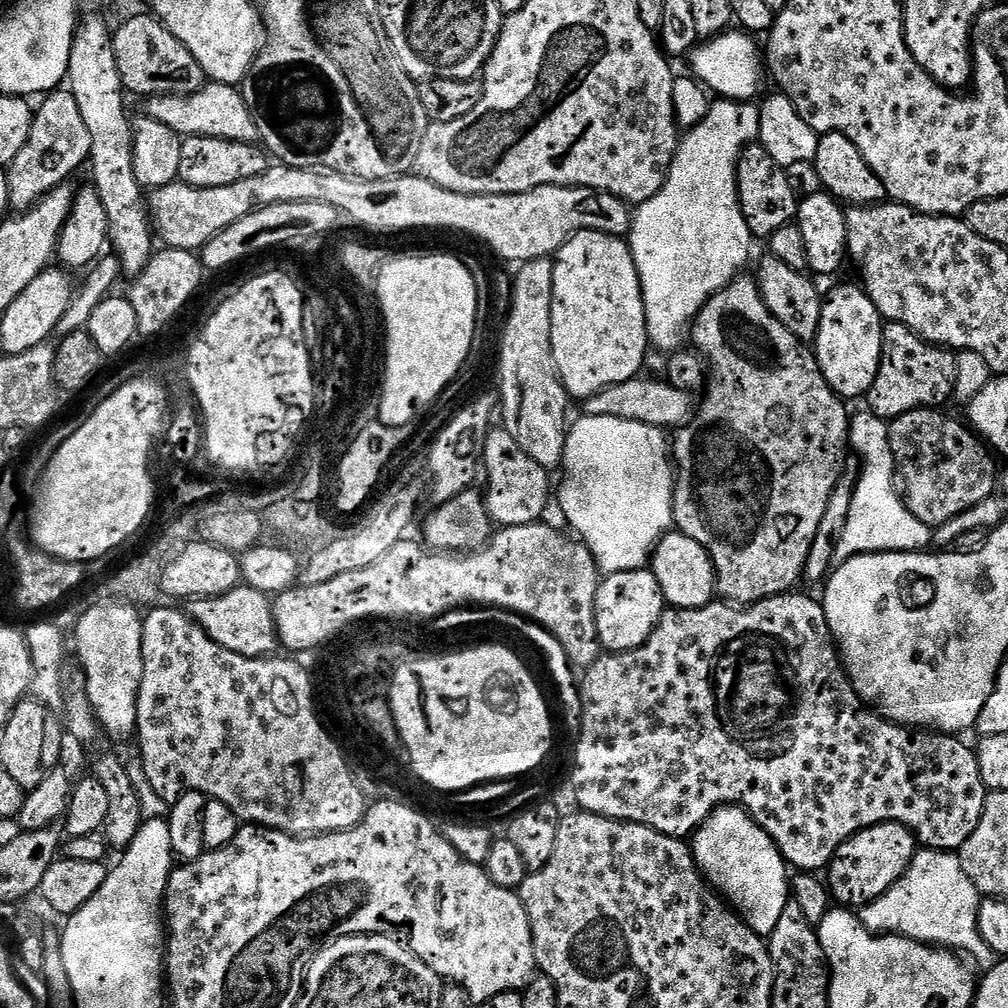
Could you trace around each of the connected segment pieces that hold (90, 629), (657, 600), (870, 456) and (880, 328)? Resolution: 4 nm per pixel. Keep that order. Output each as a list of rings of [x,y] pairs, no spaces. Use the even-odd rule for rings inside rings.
[[[125,602],[96,604],[80,616],[76,624],[76,652],[80,655],[79,667],[84,673],[90,706],[94,706],[96,718],[103,735],[112,740],[132,740],[136,735],[136,699],[142,682],[142,630],[144,621],[139,607]]]
[[[647,568],[605,575],[596,595],[596,625],[601,649],[605,653],[629,652],[642,646],[660,624],[666,610],[658,578]]]
[[[870,410],[863,411],[853,411],[848,422],[848,443],[851,451],[860,455],[862,467],[854,502],[850,502],[846,530],[842,533],[842,542],[838,542],[836,560],[840,562],[862,552],[918,552],[932,544],[933,529],[910,514],[898,491],[896,463],[890,450],[889,421]]]
[[[859,283],[840,284],[832,293],[823,297],[822,318],[818,322],[818,334],[814,341],[814,355],[822,370],[822,378],[826,378],[832,391],[842,398],[848,396],[867,397],[870,386],[874,386],[874,378],[878,378],[878,366],[882,358],[882,342],[884,341],[885,319],[878,306],[870,302],[868,293]]]

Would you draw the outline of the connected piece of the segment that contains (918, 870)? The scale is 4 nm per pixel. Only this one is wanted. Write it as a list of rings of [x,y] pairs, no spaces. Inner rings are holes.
[[[920,850],[902,878],[894,882],[886,894],[859,909],[858,915],[871,932],[905,936],[923,944],[955,950],[965,957],[992,962],[997,959],[997,954],[982,942],[982,934],[978,930],[981,899],[974,882],[966,878],[966,870],[962,870],[962,862],[956,852]]]

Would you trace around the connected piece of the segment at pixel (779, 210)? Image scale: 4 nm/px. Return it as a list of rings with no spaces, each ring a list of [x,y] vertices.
[[[760,143],[749,144],[745,148],[736,167],[736,189],[740,195],[740,209],[746,217],[746,226],[750,226],[753,237],[767,238],[774,234],[774,230],[782,230],[782,226],[793,223],[796,219],[798,195],[788,181],[789,173]]]

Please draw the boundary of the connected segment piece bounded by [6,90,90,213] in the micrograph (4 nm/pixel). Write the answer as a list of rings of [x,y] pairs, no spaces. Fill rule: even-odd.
[[[57,90],[49,92],[35,109],[32,118],[30,138],[26,138],[26,146],[18,153],[18,158],[8,165],[9,205],[17,213],[28,211],[39,200],[48,195],[52,189],[65,183],[71,172],[87,165],[90,160],[90,130],[86,130],[86,121],[78,111],[78,102],[74,102],[71,92]]]

